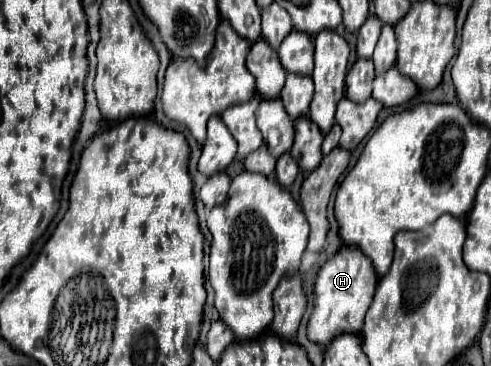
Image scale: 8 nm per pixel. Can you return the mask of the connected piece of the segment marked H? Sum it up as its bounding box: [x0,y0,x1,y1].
[308,247,378,347]

